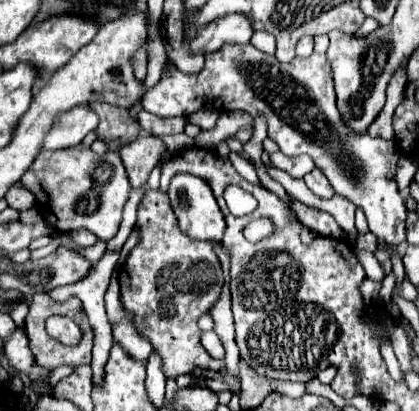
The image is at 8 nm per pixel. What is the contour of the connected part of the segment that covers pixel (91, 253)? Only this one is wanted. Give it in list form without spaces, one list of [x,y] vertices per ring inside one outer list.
[[[96,241],[94,245],[82,249],[82,253],[86,253],[86,257],[90,257],[90,261],[98,261],[98,257],[102,257],[104,251],[106,251],[106,243],[104,241]]]

